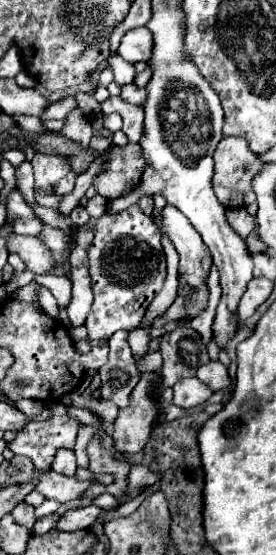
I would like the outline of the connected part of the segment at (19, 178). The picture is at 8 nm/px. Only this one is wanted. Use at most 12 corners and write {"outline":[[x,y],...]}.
{"outline":[[30,161],[16,168],[16,184],[34,207],[34,172]]}

